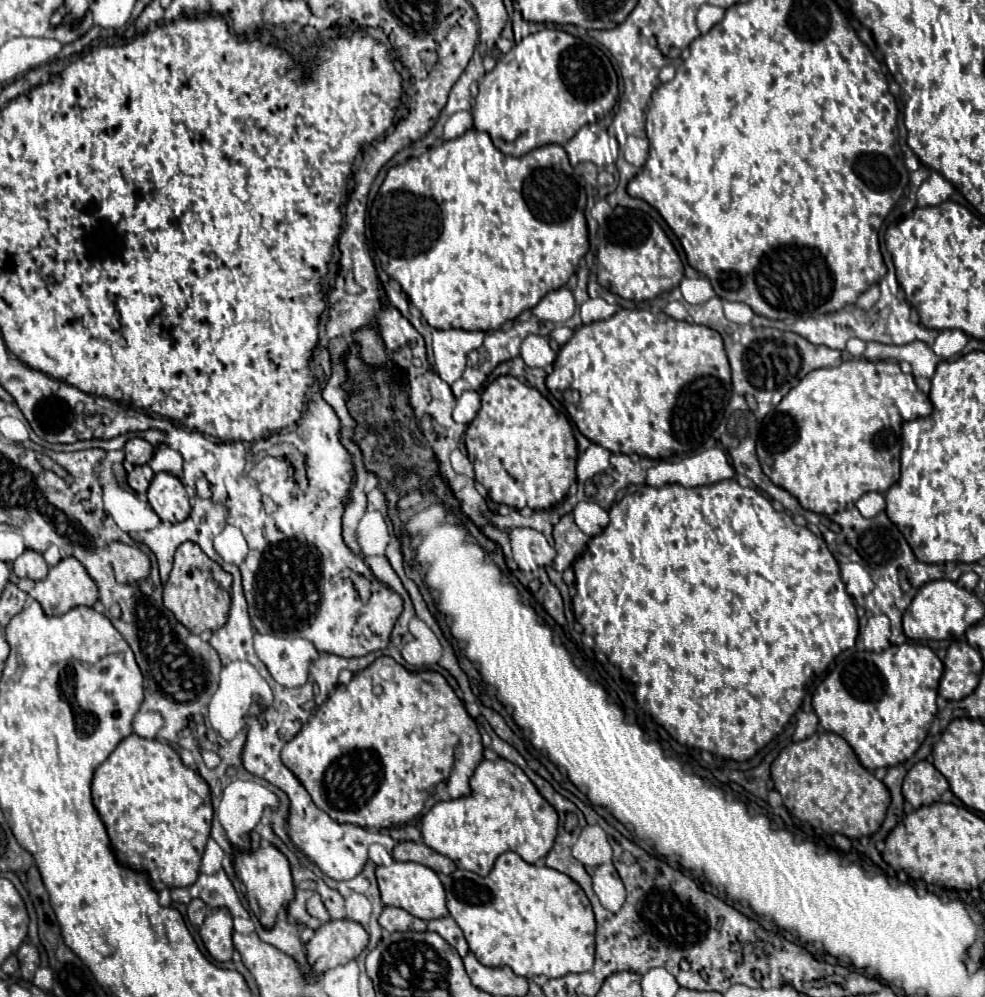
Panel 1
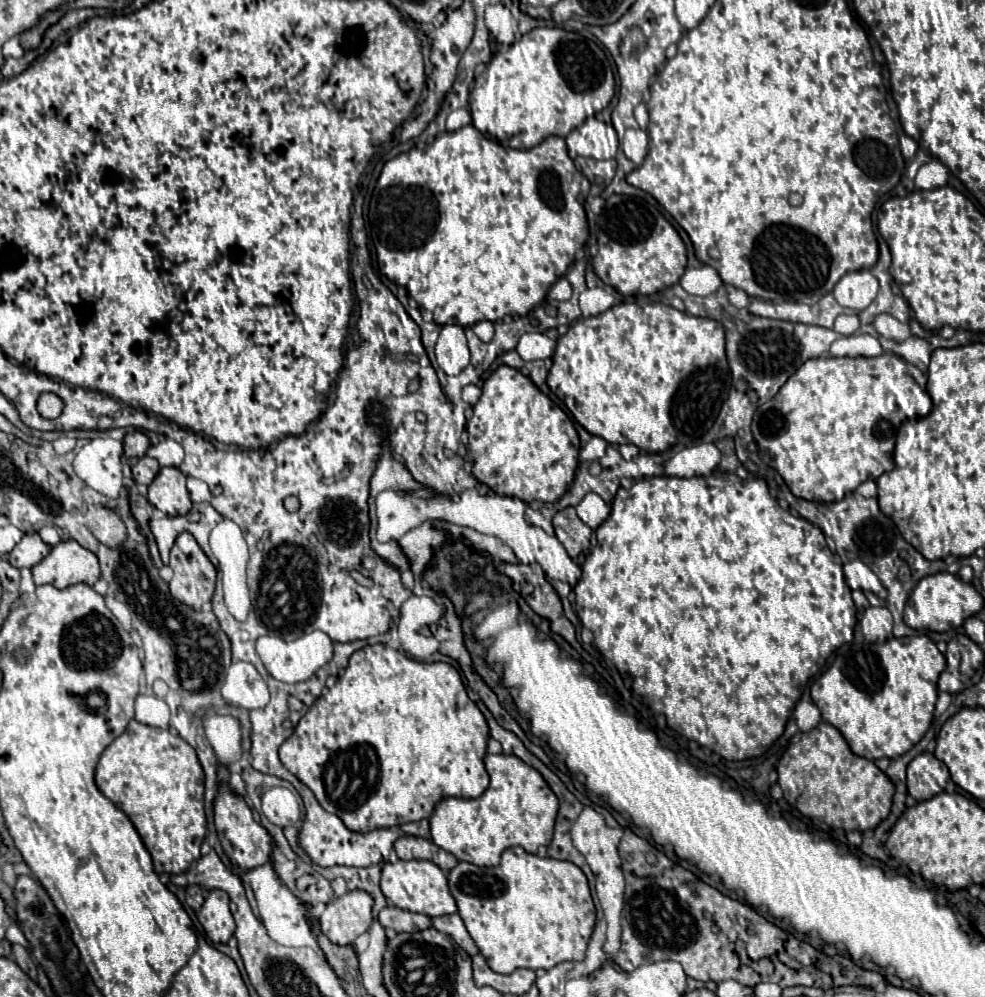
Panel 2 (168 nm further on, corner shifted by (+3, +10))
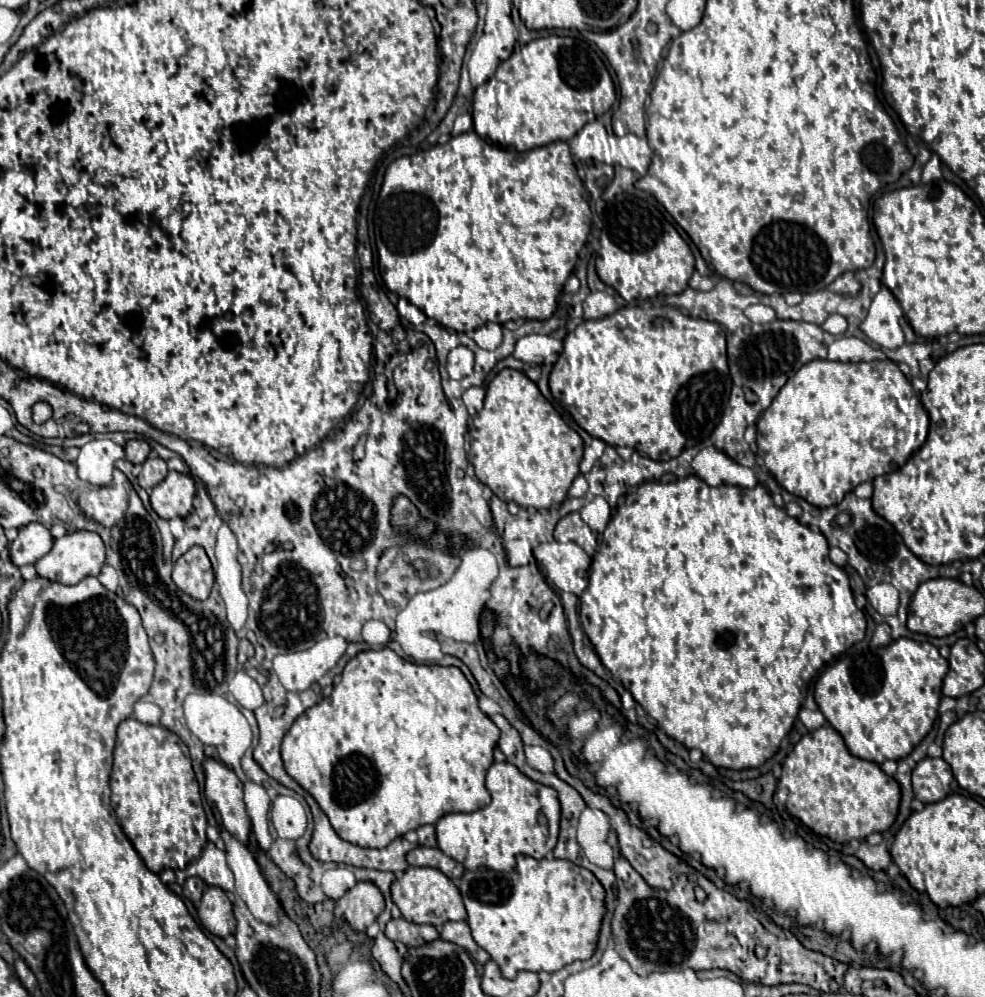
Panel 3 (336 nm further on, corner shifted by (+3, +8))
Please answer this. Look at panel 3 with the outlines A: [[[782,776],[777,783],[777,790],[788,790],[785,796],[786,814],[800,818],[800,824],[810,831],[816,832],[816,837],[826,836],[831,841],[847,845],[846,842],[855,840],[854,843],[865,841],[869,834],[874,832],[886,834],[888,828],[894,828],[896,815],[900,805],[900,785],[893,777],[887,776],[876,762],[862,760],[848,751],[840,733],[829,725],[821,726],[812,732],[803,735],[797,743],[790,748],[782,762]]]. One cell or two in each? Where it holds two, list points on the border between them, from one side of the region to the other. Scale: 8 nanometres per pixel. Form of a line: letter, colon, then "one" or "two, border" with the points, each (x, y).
A: one

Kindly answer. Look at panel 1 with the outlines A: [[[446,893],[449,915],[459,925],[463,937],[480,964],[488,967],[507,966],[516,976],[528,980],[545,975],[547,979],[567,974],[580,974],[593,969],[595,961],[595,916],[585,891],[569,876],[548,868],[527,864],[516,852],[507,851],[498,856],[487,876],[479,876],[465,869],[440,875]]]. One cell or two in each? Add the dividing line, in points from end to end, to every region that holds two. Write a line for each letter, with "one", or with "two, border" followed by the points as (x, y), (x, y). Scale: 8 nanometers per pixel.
A: one

